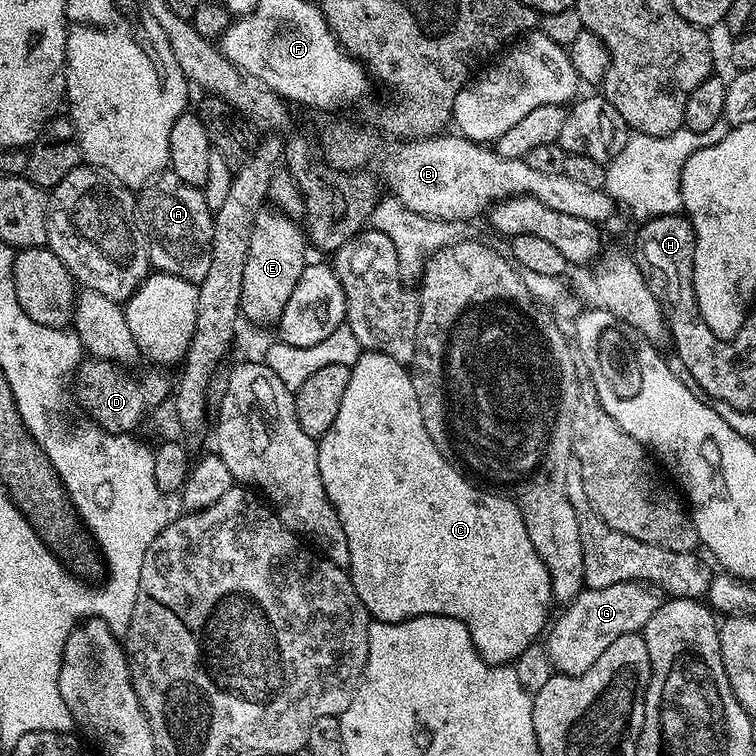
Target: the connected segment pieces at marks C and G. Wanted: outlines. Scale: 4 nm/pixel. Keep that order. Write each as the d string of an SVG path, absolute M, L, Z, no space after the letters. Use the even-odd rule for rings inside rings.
M365 351L351 365L351 369L350 382L346 385L346 394L342 394L342 407L338 410L338 418L334 418L334 426L330 426L330 430L326 430L326 434L318 441L318 470L322 474L322 486L338 514L338 522L342 522L342 530L346 530L346 546L350 546L347 571L351 575L354 590L358 590L358 598L362 598L373 621L381 620L387 624L412 620L415 616L454 618L466 626L478 654L486 663L511 665L533 644L538 637L536 635L545 631L549 623L548 607L553 607L554 604L548 567L544 565L538 550L534 550L534 542L530 542L526 534L526 522L520 513L519 503L515 499L507 500L496 492L475 488L455 468L456 464L451 459L439 453L430 434L426 434L426 425L422 423L422 410L418 410L418 397L414 394L414 382L405 365L381 352Z
M643 582L615 584L602 590L585 588L563 609L564 613L557 618L556 625L554 620L552 633L551 628L547 633L546 647L553 669L566 676L582 675L594 666L594 662L598 662L598 657L606 651L610 642L614 642L614 638L643 630L661 603L661 593Z

